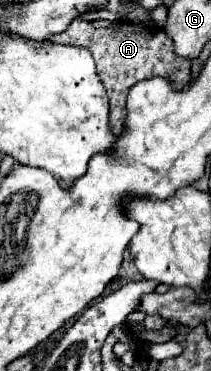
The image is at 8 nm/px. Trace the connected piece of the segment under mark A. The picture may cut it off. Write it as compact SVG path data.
M74 20L68 26L68 30L52 36L50 42L82 46L92 52L94 62L98 66L98 76L104 82L108 98L110 98L112 134L120 134L120 130L122 130L120 122L124 120L126 94L132 84L146 80L150 76L166 76L178 88L182 88L190 80L190 58L176 56L174 48L172 48L172 40L158 26L146 28L144 24L132 24L132 22L128 24L128 22L108 22L108 20L96 20L96 22Z

